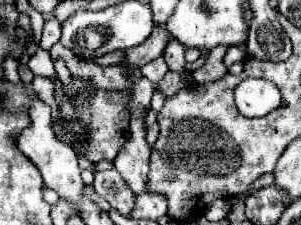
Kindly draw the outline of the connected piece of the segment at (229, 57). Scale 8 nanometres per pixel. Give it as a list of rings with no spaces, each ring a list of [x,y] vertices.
[[[233,46],[228,48],[225,56],[224,56],[224,66],[226,68],[230,68],[234,62],[244,62],[248,58],[248,54],[246,54],[246,50]]]

